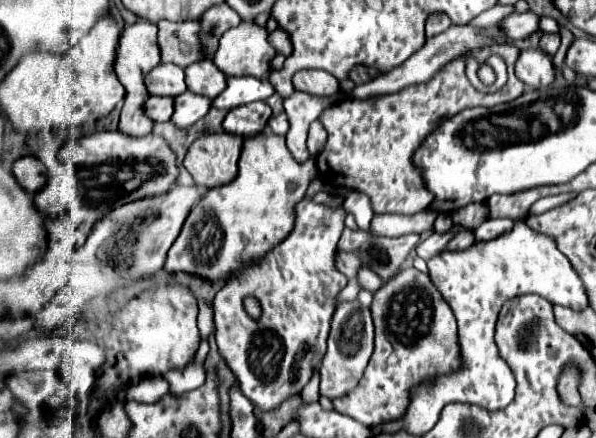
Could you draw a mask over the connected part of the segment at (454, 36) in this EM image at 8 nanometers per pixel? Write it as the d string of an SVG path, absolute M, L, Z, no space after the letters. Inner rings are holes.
M451 25L447 31L443 31L441 35L437 37L431 37L425 41L425 45L413 53L413 57L409 57L409 61L403 61L401 65L397 65L397 69L391 69L389 73L379 73L375 79L367 81L367 83L361 83L361 85L355 85L355 89L349 93L349 97L355 97L355 99L369 99L369 97L377 97L377 95L389 95L389 93L397 93L409 85L415 85L415 83L425 83L429 81L445 63L449 63L451 59L471 51L471 49L477 49L477 47L485 47L485 45L491 45L489 39L485 39L481 35L483 31L481 29L473 29L469 25Z

